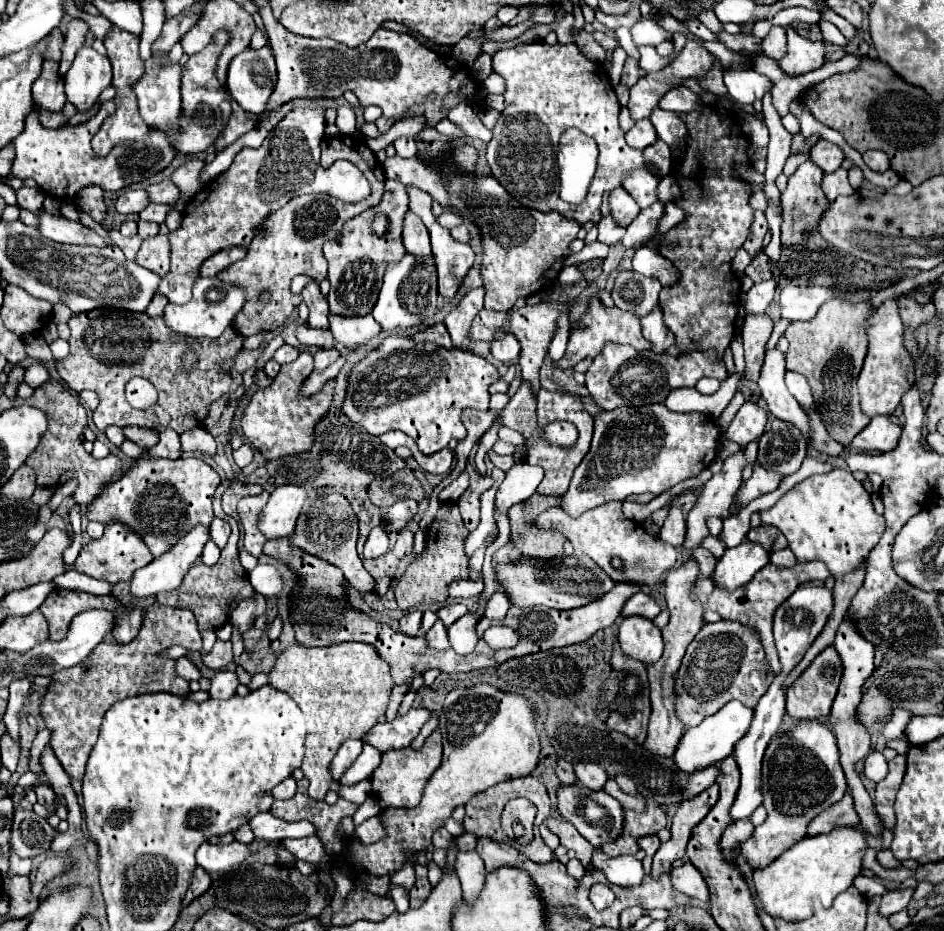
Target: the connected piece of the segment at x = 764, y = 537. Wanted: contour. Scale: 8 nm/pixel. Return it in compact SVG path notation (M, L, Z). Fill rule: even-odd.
M759 526L759 528L751 530L751 532L747 534L747 538L749 538L749 542L761 544L769 554L787 548L785 536L783 536L779 530L775 530L773 526Z

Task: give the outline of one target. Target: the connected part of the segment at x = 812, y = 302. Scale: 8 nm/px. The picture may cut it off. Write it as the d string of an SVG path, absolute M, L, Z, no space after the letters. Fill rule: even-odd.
M785 286L781 290L781 314L787 320L811 320L821 304L837 296L833 288L821 286Z

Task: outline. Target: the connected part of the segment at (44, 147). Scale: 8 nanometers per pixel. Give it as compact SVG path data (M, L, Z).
M107 100L101 104L99 112L85 124L79 126L61 126L55 130L47 130L39 124L37 114L31 112L25 124L25 130L21 132L19 138L15 138L15 160L13 161L11 172L13 176L25 180L33 178L37 186L59 200L75 200L77 192L85 186L101 186L103 190L117 192L129 184L137 184L141 180L151 178L153 174L165 170L175 154L175 148L167 144L167 136L159 136L159 132L147 134L145 146L137 146L135 142L123 142L117 144L105 158L99 158L93 148L91 148L91 138L95 132L99 132L99 124L115 110L115 102Z

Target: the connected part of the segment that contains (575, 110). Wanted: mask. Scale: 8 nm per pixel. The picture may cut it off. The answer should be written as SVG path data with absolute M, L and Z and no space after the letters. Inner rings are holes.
M541 40L499 50L493 54L493 72L505 78L505 110L493 128L491 142L487 144L487 162L495 180L523 206L539 212L559 212L563 218L575 220L581 226L585 222L595 224L601 218L601 196L621 186L625 172L635 168L647 168L653 172L645 166L643 154L629 148L625 142L625 132L617 122L621 106L609 84L605 66L587 60L573 42L549 46ZM567 128L579 128L587 136L593 136L599 150L589 194L577 206L563 202L557 188L555 156L559 136Z

